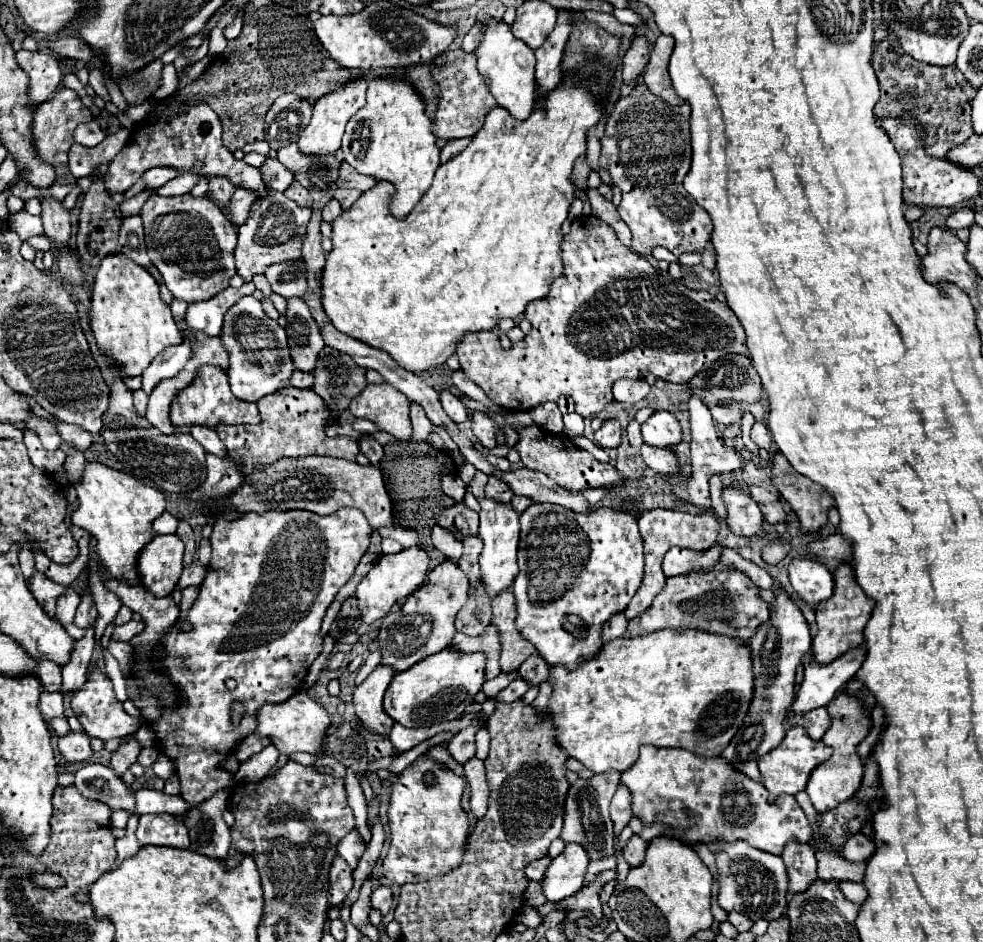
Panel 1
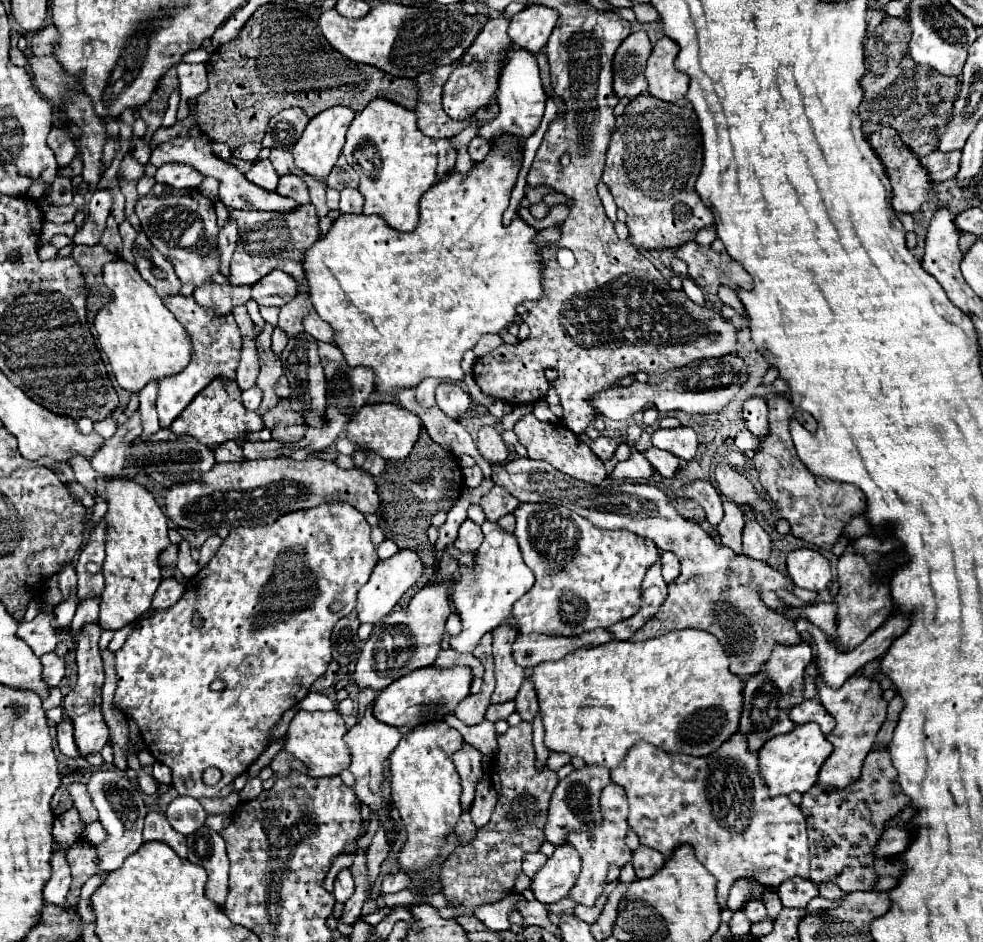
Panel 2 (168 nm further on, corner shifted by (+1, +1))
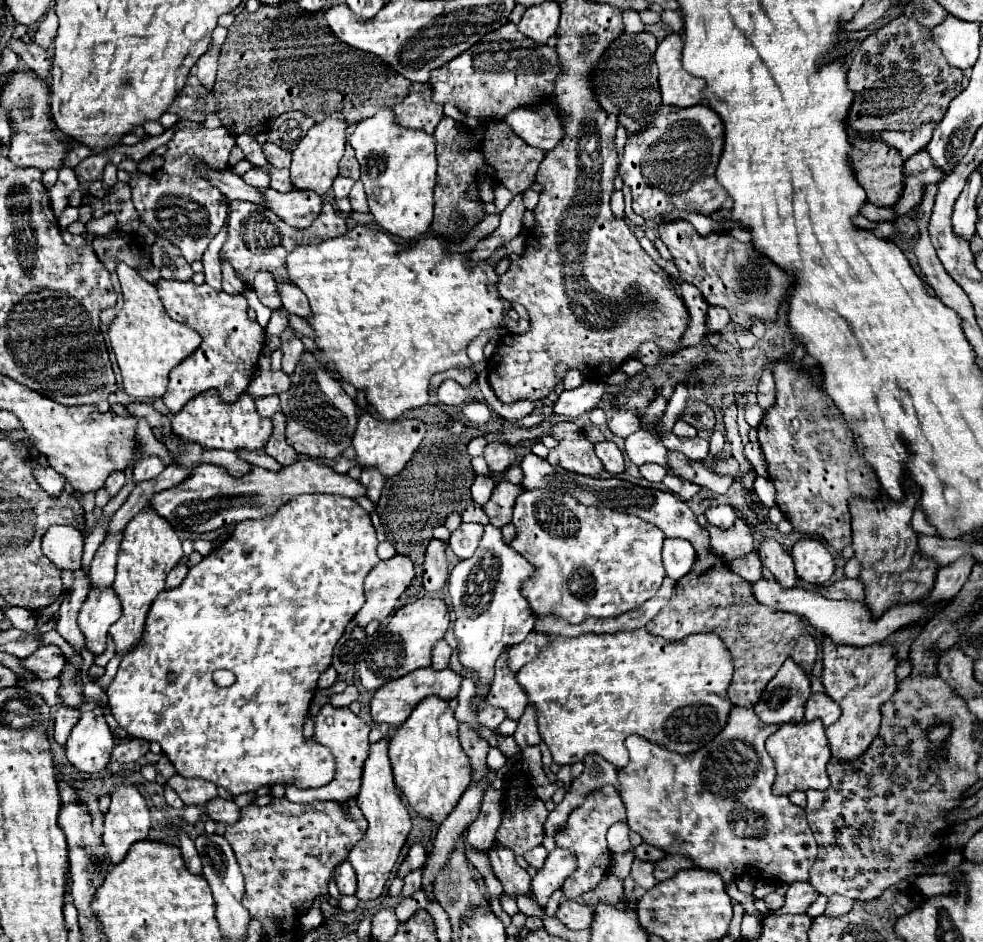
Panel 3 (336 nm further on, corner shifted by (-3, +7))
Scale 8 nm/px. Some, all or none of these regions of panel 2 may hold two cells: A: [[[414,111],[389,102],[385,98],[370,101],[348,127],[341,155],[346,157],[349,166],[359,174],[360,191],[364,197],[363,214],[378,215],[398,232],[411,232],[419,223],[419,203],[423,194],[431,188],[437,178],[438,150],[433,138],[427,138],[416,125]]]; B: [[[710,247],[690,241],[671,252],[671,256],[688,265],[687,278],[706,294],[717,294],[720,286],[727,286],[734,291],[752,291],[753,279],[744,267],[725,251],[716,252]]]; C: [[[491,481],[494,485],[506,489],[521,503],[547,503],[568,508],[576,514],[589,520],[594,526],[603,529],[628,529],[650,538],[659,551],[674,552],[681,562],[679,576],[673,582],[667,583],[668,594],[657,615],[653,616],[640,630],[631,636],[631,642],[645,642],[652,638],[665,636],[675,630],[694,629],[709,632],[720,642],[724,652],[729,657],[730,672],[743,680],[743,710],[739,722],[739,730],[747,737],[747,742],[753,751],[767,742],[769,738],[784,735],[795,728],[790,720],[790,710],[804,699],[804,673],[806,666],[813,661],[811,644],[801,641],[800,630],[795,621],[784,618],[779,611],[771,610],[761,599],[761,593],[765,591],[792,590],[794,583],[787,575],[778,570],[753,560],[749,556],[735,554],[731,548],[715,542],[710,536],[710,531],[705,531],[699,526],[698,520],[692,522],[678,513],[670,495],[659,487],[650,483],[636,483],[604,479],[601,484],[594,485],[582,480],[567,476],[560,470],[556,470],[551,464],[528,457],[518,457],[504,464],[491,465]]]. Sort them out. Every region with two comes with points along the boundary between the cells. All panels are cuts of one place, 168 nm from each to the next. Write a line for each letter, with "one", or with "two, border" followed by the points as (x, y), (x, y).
A: one
B: one
C: two, border (801, 641), (790, 645), (781, 643), (775, 645), (772, 648), (769, 659), (745, 683)

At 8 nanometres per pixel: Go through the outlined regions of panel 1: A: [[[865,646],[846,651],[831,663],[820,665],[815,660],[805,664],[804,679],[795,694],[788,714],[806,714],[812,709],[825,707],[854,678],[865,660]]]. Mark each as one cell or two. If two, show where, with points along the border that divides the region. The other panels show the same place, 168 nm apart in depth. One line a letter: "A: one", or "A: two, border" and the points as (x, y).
A: one

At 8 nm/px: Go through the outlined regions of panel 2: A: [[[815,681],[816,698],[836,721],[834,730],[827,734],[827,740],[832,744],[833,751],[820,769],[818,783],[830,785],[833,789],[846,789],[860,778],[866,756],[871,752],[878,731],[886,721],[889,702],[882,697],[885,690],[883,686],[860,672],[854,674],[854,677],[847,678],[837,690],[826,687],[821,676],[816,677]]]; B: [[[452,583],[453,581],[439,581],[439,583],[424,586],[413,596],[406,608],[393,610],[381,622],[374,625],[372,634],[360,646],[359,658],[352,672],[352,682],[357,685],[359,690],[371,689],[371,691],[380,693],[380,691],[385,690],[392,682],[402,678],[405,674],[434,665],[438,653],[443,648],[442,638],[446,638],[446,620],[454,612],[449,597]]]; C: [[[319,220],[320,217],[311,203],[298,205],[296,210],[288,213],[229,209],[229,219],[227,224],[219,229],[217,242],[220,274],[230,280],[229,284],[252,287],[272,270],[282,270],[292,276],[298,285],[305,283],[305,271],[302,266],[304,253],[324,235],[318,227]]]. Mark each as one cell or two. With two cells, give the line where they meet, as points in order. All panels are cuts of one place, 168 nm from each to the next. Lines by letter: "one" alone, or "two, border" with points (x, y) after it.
A: one
B: one
C: two, border (229, 219), (236, 225), (237, 230), (230, 258), (229, 278)

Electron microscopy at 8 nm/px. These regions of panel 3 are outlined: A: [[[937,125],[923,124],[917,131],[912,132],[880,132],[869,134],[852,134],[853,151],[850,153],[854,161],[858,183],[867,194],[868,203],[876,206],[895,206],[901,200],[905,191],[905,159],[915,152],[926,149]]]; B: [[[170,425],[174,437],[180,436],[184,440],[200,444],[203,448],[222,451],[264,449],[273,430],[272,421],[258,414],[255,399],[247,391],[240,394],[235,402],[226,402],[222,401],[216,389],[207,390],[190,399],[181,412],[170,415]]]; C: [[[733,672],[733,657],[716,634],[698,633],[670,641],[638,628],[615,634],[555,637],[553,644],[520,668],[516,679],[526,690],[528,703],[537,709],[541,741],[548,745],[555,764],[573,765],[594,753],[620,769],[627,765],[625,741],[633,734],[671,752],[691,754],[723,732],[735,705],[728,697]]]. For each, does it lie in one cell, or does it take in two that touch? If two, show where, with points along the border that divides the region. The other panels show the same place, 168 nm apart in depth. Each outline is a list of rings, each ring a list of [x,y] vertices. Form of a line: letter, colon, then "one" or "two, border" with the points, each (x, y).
A: two, border (859, 135), (864, 137), (875, 136), (884, 140), (895, 147), (904, 159)
B: one
C: one

